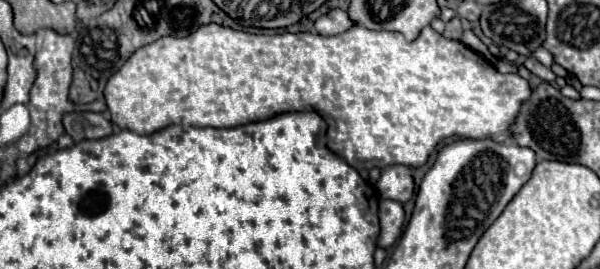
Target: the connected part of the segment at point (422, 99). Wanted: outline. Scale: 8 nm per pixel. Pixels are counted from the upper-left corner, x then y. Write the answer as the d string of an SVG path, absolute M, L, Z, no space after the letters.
M207 23L205 27L199 27L193 35L187 37L161 37L141 49L137 49L127 63L113 75L109 77L105 89L105 103L111 115L111 123L115 123L121 129L129 129L135 131L139 135L151 135L155 131L161 131L169 125L195 125L195 127L237 127L237 125L245 125L251 121L261 121L267 119L271 115L277 113L287 113L287 111L315 111L319 113L325 123L327 123L327 147L337 153L339 157L343 157L351 167L355 169L373 169L373 167L387 167L387 165L407 165L407 167L419 167L423 163L427 163L429 153L435 149L435 145L441 139L453 137L453 135L461 135L461 137L471 137L471 139L481 139L481 137L491 137L495 141L505 141L511 137L509 133L509 125L515 121L519 107L523 101L529 99L531 89L529 83L519 77L517 73L507 73L501 75L489 61L485 61L481 55L477 55L475 51L471 51L467 45L463 45L461 41L449 41L443 35L435 33L431 27L425 27L421 31L421 35L415 41L405 41L401 33L391 33L391 31L371 31L365 29L361 25L353 25L349 31L339 33L339 35L317 35L317 33L279 33L279 35L253 35L253 33L245 33L245 31L235 31L231 27L223 27L217 23Z

